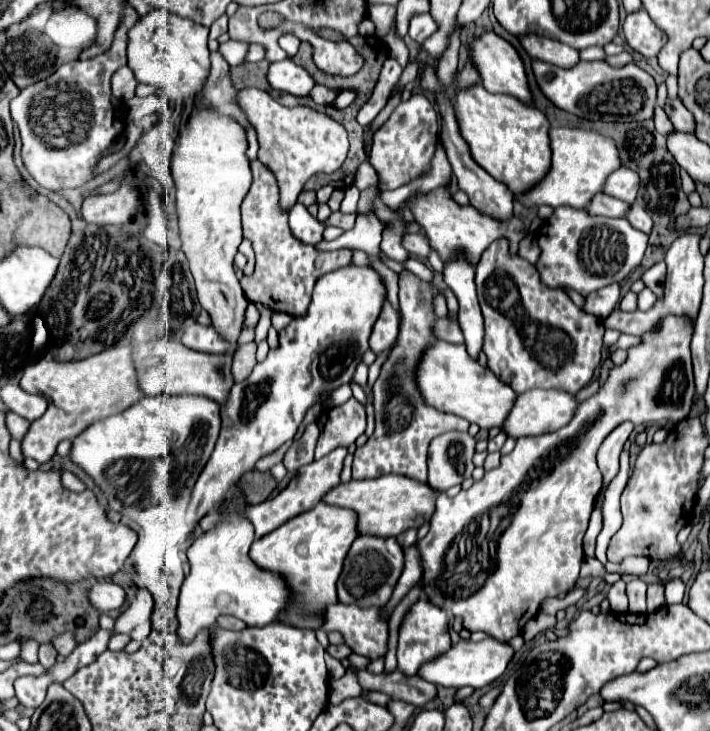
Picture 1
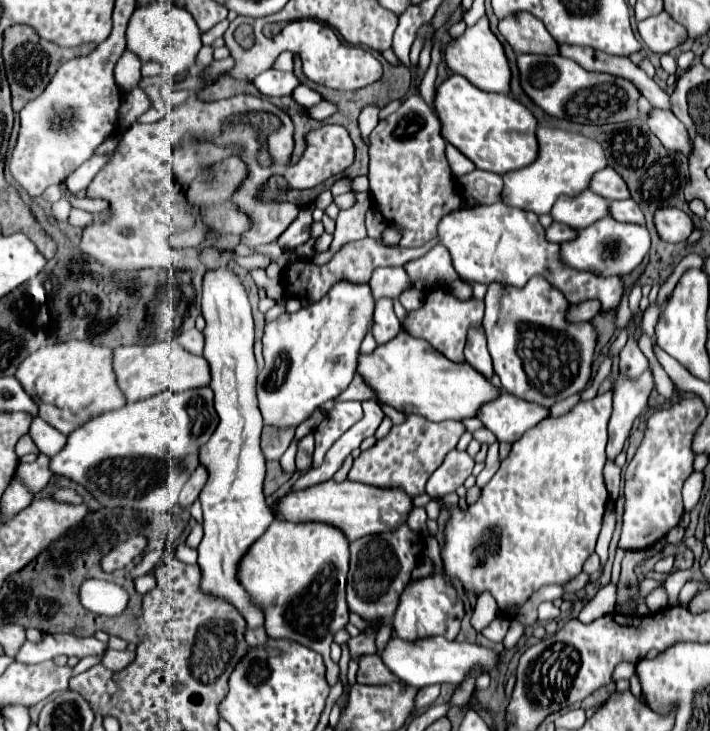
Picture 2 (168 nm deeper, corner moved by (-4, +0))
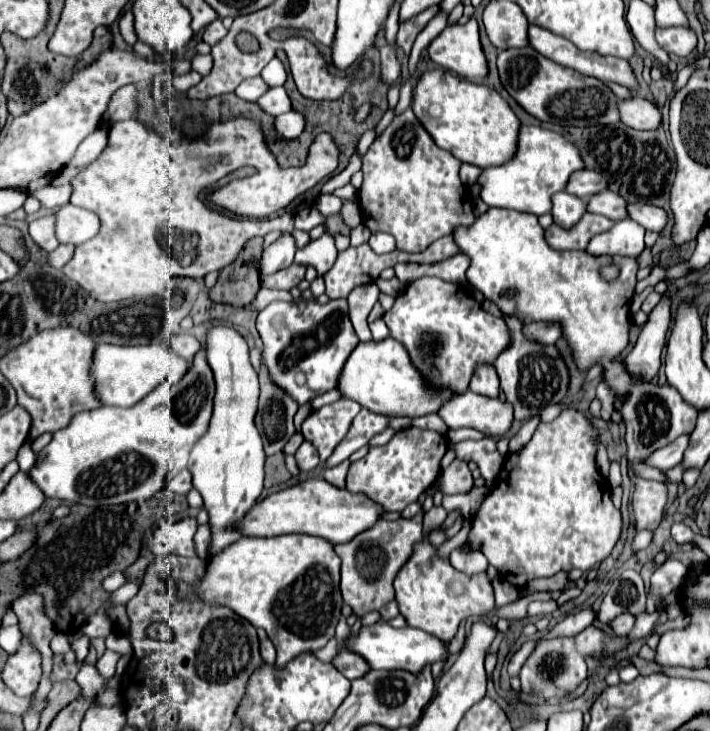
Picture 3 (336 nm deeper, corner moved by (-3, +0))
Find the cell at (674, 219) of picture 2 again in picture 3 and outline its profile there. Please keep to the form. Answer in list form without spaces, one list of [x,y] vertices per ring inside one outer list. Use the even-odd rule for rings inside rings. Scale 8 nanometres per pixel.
[[[635,201],[635,203],[627,203],[627,215],[637,221],[639,225],[643,225],[645,229],[651,229],[651,231],[661,231],[667,223],[667,215],[661,207],[653,207],[653,205],[647,205],[647,203],[641,203],[641,201]]]

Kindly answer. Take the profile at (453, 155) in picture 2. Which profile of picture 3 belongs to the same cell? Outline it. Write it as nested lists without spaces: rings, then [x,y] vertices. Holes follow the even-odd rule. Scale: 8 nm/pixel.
[[[467,163],[461,165],[461,181],[463,181],[463,184],[467,185],[467,187],[475,185],[475,181],[477,181],[479,175],[481,175],[481,169],[479,169],[479,167],[473,167],[473,165],[467,165]]]

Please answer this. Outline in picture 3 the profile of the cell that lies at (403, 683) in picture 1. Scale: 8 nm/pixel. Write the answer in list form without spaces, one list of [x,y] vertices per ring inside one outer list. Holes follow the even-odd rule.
[[[341,647],[339,653],[335,655],[333,665],[335,665],[347,679],[363,677],[363,675],[369,671],[369,665],[367,665],[357,653],[351,653],[351,651],[343,649],[343,647]]]

